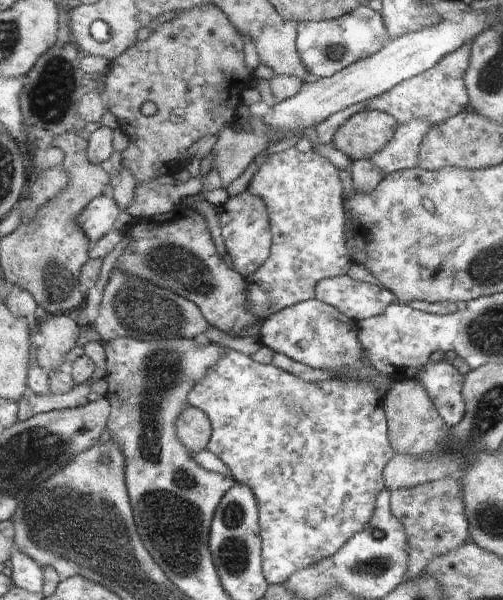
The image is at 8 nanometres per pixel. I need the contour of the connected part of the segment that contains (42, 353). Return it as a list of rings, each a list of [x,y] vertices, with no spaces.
[[[68,313],[53,315],[35,322],[36,330],[45,338],[42,347],[36,350],[37,364],[51,373],[65,368],[69,351],[75,348],[80,327],[75,316]]]

